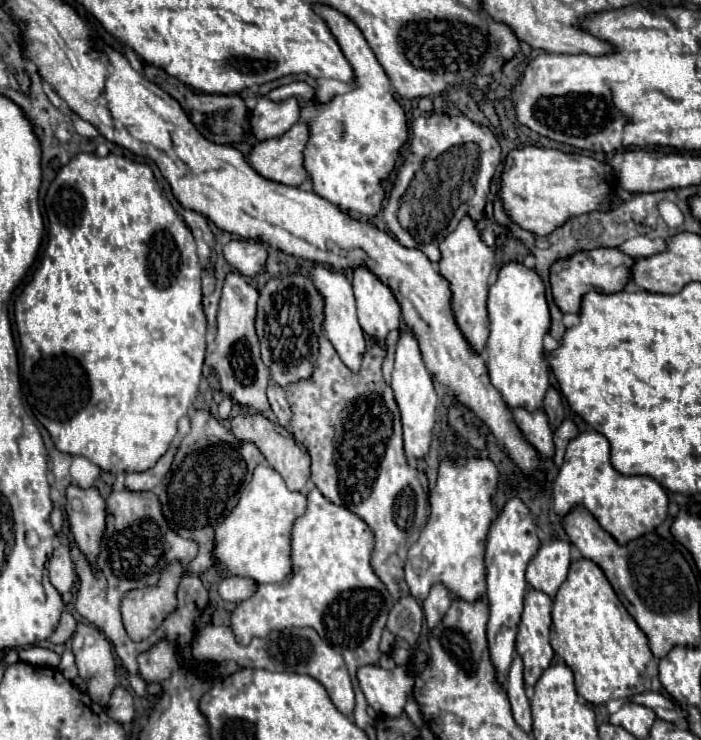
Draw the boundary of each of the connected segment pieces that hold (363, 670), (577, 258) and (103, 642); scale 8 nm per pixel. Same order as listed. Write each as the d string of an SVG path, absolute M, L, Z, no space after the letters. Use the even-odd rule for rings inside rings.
M364 665L356 673L358 685L372 709L398 717L404 711L406 695L414 687L414 677L406 667L386 671L376 665Z
M592 249L592 251L578 251L568 259L560 259L552 265L550 283L556 305L562 313L578 313L582 305L582 297L588 291L598 293L618 293L630 281L630 267L634 265L634 257L618 251L618 249Z
M78 623L72 637L72 653L80 677L88 683L88 695L94 703L106 705L118 683L110 641L96 627Z

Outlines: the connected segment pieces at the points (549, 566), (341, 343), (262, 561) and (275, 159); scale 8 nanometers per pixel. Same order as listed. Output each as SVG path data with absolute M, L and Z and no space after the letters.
M560 539L544 543L540 551L534 555L534 559L528 563L526 569L528 585L554 597L558 587L566 581L570 565L570 549L572 545Z
M314 263L308 277L312 279L314 287L318 289L318 293L324 299L324 331L326 331L326 337L330 339L334 349L338 351L340 359L352 371L358 371L360 363L362 363L362 355L366 351L366 343L364 343L364 331L356 319L356 303L354 303L352 283L346 279L346 275L342 271L334 271L334 269L324 267L320 263Z
M258 465L250 485L242 491L242 497L234 511L216 529L214 559L222 573L250 577L256 583L280 583L290 575L290 543L292 525L306 511L306 495L290 491L278 471L270 465Z
M298 121L282 137L256 145L248 163L266 179L298 187L308 181L308 173L304 169L304 147L308 139L310 131L306 129L306 123Z

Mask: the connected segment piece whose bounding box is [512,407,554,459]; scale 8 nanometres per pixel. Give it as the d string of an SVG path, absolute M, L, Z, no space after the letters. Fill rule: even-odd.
M522 407L512 409L514 421L520 427L522 435L526 437L528 443L532 443L536 447L536 451L540 453L542 459L552 457L554 455L554 443L552 443L552 429L548 425L546 413L542 409L538 411L526 411Z

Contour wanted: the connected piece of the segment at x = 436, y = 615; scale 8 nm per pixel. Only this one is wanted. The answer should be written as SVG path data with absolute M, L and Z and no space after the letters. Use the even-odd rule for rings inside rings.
M442 583L432 585L428 597L426 597L424 603L422 603L422 609L424 609L424 615L426 615L428 627L436 627L436 625L440 623L442 615L448 611L450 603L452 603L450 591L448 591Z

